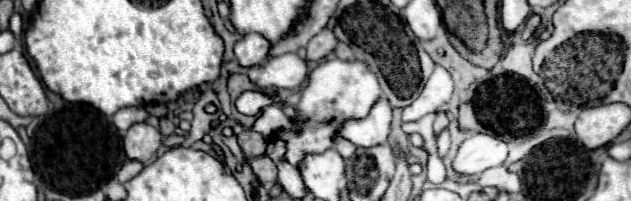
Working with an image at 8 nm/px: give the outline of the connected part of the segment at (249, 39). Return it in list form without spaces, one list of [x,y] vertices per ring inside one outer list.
[[[247,33],[237,45],[235,45],[235,55],[239,59],[239,63],[243,67],[251,67],[251,65],[259,65],[267,59],[269,51],[271,51],[271,41],[267,41],[263,35],[259,33]]]

